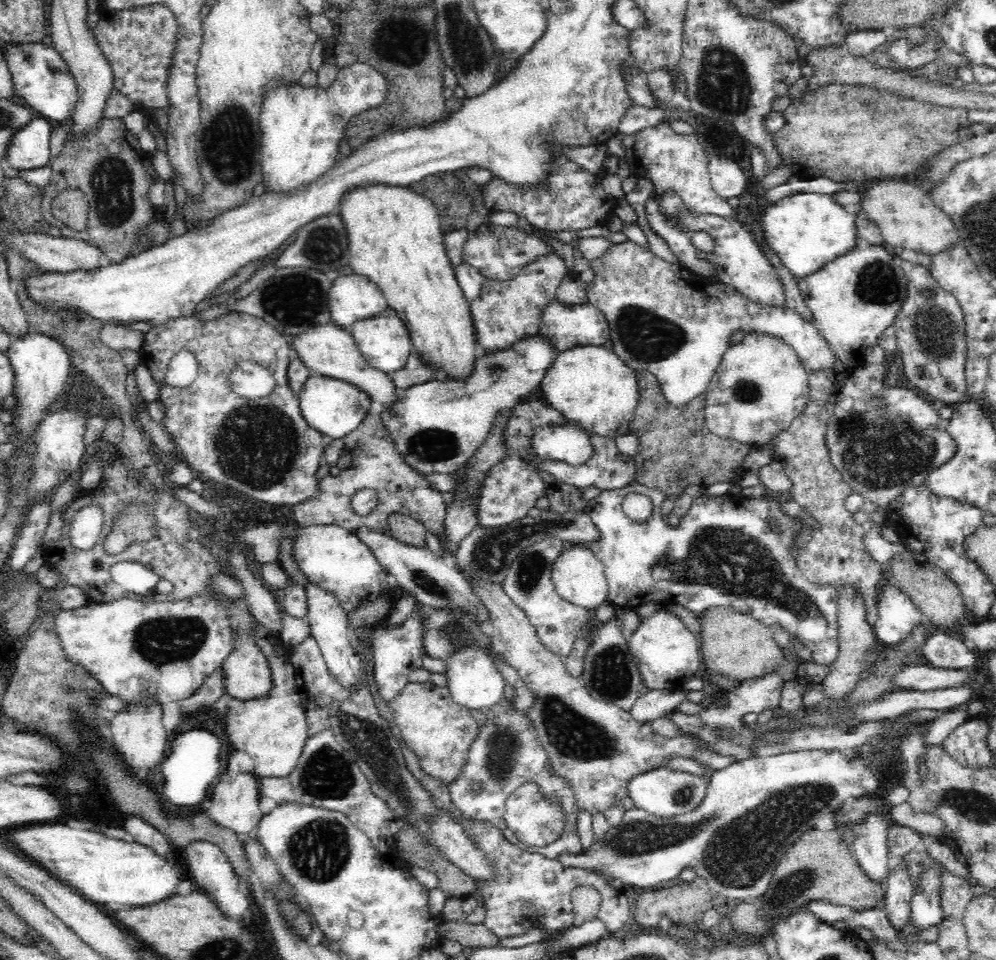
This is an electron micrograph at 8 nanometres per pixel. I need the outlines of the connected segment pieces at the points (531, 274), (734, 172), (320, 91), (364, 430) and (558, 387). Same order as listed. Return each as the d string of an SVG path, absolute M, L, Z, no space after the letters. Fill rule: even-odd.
M556 252L542 254L520 268L514 278L484 279L479 294L470 304L477 343L486 353L509 349L516 342L538 335L545 306L555 298L560 282L568 274L564 258Z
M709 156L707 171L711 176L713 190L724 199L732 196L747 197L746 174L734 160L724 156Z
M354 62L338 69L336 80L328 86L302 85L299 81L286 81L274 77L262 88L262 106L259 107L261 130L261 165L266 192L288 192L302 183L311 182L324 171L330 170L341 158L338 143L345 136L346 124L355 114L376 108L387 93L385 78L376 67L366 62Z
M368 414L353 433L347 434L342 439L345 441L346 452L351 454L352 465L348 470L342 469L338 476L326 476L321 481L318 498L292 506L292 516L297 523L300 525L334 523L352 531L358 528L368 528L388 534L389 517L394 513L402 513L422 523L428 531L436 534L441 542L448 540L448 531L444 527L445 514L449 506L448 496L430 485L429 480L424 479L422 474L418 474L406 464L406 461L402 460L398 449L387 438L387 433L378 415ZM356 441L362 441L364 446L355 448ZM362 489L375 490L377 497L375 507L366 515L357 514L351 506L354 493Z
M578 346L559 351L540 383L539 394L556 410L559 410L565 419L580 423L585 430L596 433L598 436L615 439L630 431L630 421L635 415L633 412L640 400L637 382L637 371L619 355L614 354L614 351L609 351L603 346Z

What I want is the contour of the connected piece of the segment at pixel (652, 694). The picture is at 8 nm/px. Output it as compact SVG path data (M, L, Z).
M651 690L637 698L630 712L638 722L657 723L670 710L677 710L683 701L701 705L704 695L703 691Z

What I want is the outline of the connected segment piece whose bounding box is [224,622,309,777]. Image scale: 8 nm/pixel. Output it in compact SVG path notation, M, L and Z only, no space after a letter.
M258 622L260 626L254 632L254 641L261 648L262 654L269 659L270 671L273 672L274 688L265 701L244 701L240 708L230 708L224 718L226 738L232 750L244 751L255 764L254 775L258 777L285 777L293 771L300 760L306 740L309 738L309 727L306 711L298 701L299 684L294 678L294 671L288 665L286 657L280 657L274 646L283 644L280 633L272 633Z

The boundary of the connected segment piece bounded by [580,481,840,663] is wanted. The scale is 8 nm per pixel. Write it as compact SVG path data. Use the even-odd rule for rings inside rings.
M633 481L618 490L603 490L585 504L584 511L590 515L594 526L600 531L600 538L580 545L589 547L604 565L609 586L608 598L616 608L636 608L646 602L661 602L666 607L674 603L700 615L713 606L732 607L736 612L750 615L771 628L785 628L812 650L812 662L834 662L840 648L837 591L829 581L812 584L797 567L794 538L801 530L800 518L784 514L780 510L779 502L773 498L748 498L741 494L702 494L693 499L686 514L679 517L678 526L673 527L661 513L664 498L665 494L660 489ZM630 493L650 497L653 511L646 522L638 523L624 514L623 498ZM772 518L777 520L779 531L772 531Z

